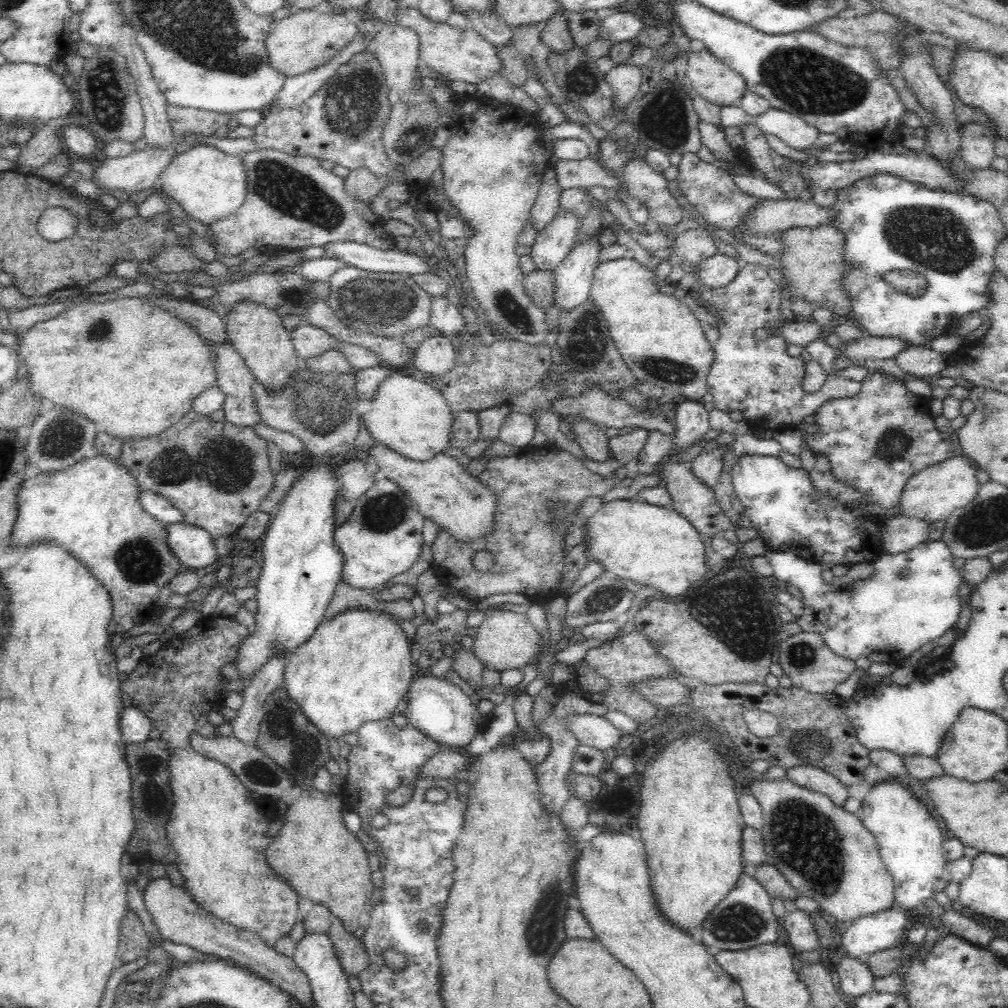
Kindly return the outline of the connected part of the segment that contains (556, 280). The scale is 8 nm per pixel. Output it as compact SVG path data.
M589 238L575 249L553 270L553 306L562 311L574 311L588 301L594 269L599 263L600 247Z

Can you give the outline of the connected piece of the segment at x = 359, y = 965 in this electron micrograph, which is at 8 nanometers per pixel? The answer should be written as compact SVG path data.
M332 917L331 925L326 933L339 965L348 978L351 976L358 977L361 972L368 968L369 958L363 947L362 939L354 937L353 934L348 934L337 918Z

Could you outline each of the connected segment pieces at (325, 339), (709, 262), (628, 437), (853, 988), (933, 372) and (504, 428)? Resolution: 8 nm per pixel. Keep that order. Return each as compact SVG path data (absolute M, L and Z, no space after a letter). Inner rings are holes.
M301 323L287 331L298 358L308 360L333 348L338 342L327 332L314 328L311 324Z
M716 252L696 264L693 276L702 282L705 288L720 288L736 276L739 268L734 257Z
M634 428L624 435L616 435L607 440L608 452L618 464L632 467L635 465L637 455L644 446L648 429Z
M845 956L838 965L837 986L844 997L860 999L873 990L874 975L863 960Z
M910 343L893 357L904 372L928 377L936 377L950 358L949 353L936 352L929 346L916 346Z
M510 411L500 425L496 439L502 440L504 444L512 444L512 446L528 450L534 429L535 424L531 416L518 411Z

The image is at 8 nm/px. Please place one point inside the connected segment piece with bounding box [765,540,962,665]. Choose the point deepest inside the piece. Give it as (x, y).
(913, 597)

